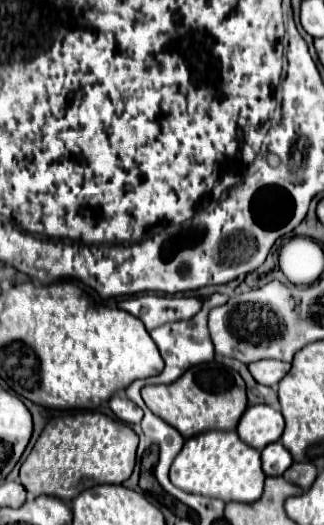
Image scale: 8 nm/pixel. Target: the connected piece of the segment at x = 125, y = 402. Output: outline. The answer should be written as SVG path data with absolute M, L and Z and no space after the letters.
M115 394L109 400L109 408L125 424L139 424L143 418L143 410L135 402L131 402L125 394Z

